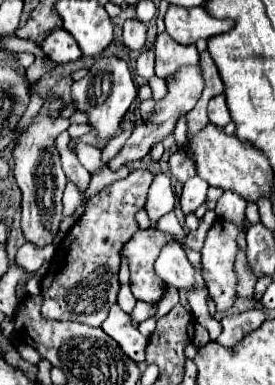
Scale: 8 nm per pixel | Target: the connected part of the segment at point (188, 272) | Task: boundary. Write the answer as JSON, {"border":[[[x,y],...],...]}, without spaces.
{"border":[[[175,240],[167,242],[161,248],[159,258],[155,260],[155,272],[167,286],[173,286],[177,290],[189,290],[195,286],[195,270],[187,260],[181,244]]]}

